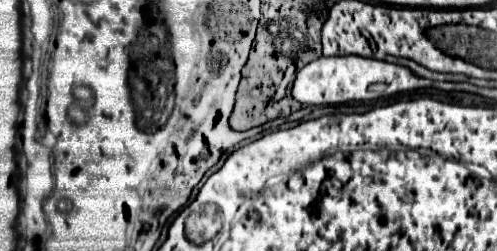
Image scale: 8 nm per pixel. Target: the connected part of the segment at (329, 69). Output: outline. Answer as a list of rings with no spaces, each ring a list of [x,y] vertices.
[[[321,56],[297,72],[291,96],[307,106],[315,106],[315,104],[325,106],[325,104],[343,104],[351,100],[357,102],[377,100],[383,96],[411,92],[417,88],[421,88],[421,80],[403,66],[379,62],[375,58],[361,58],[361,56],[333,56],[333,58]]]

